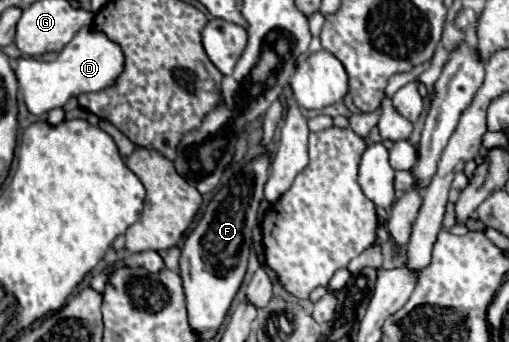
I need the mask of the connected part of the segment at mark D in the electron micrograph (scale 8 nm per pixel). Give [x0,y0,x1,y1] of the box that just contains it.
[16,26,124,116]

